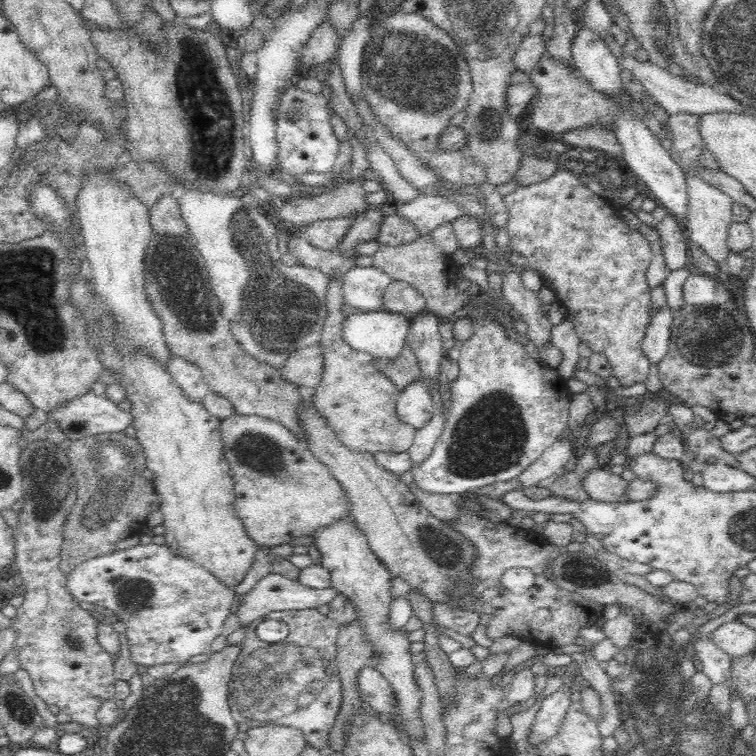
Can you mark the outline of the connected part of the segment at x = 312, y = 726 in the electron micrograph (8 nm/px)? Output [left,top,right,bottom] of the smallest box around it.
[228,609,343,751]

